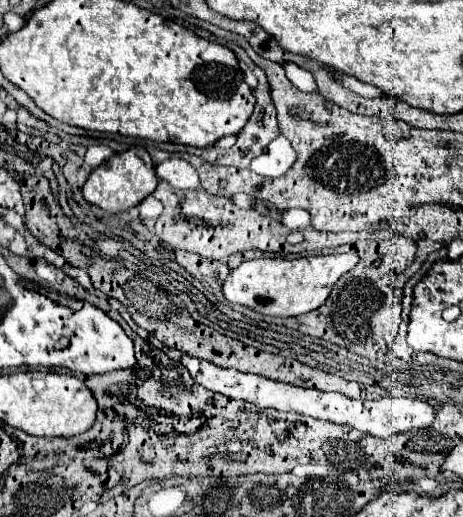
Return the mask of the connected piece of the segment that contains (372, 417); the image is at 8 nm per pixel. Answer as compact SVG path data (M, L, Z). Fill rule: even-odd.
M182 354L180 358L182 366L190 372L190 376L194 378L194 382L202 384L204 388L212 390L212 392L220 392L228 398L234 400L246 400L258 408L276 408L282 412L298 412L310 418L318 418L318 420L328 420L332 424L344 424L344 426L352 426L364 434L370 434L374 438L390 438L394 434L406 432L406 430L418 430L418 428L428 428L432 426L436 412L428 402L422 400L410 400L410 398L380 398L380 400L356 400L356 398L348 398L344 394L336 394L336 392L318 392L318 390L306 390L306 388L298 388L292 384L284 384L284 382L276 382L276 380L268 380L264 376L256 376L256 374L242 374L238 370L230 370L230 368L220 368L212 362L206 360L198 360L198 358L190 358L186 354Z

